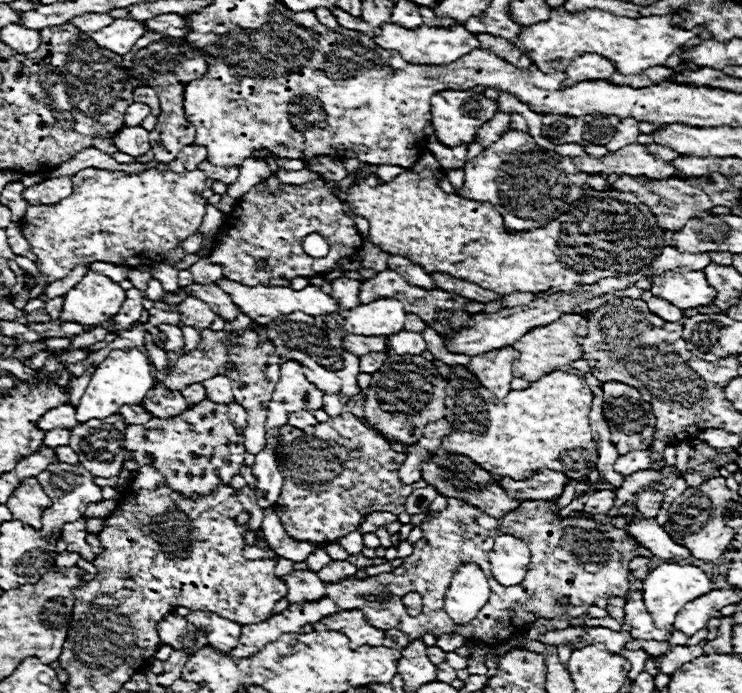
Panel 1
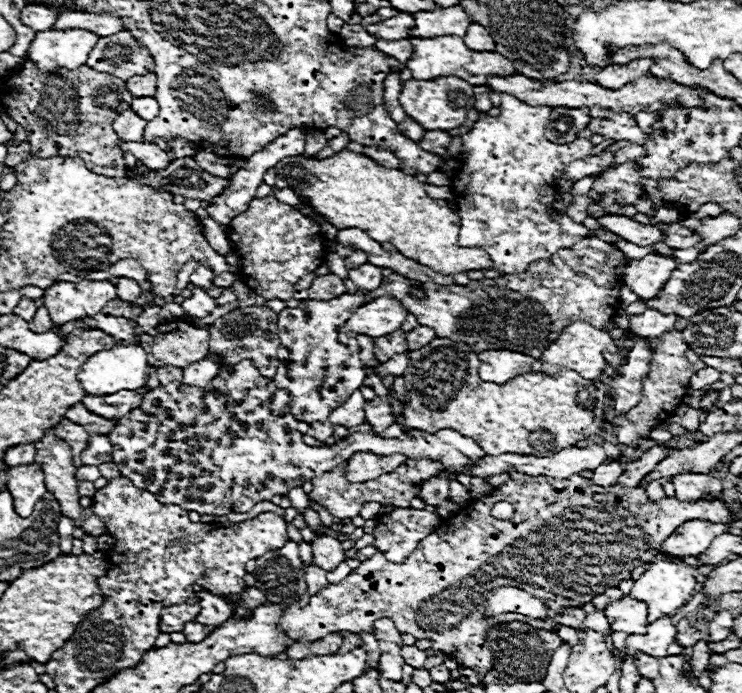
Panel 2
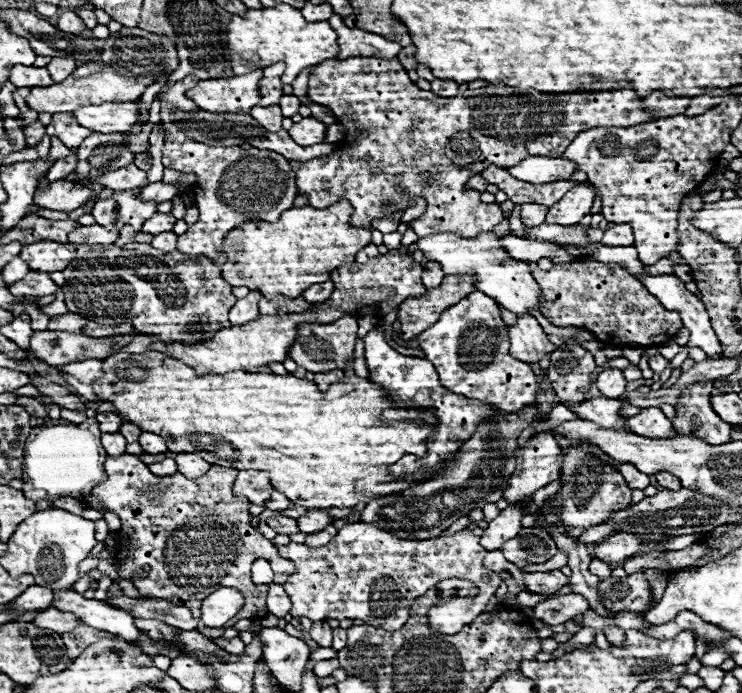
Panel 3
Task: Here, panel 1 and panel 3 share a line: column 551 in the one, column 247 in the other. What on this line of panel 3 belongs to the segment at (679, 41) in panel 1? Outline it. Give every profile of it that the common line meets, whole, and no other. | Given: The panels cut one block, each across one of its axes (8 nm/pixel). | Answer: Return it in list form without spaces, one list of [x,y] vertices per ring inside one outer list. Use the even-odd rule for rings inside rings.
[[[280,4],[274,8],[248,10],[244,18],[234,16],[228,22],[228,49],[230,65],[234,74],[248,74],[256,68],[264,68],[276,62],[286,64],[284,84],[292,84],[300,70],[308,66],[316,66],[324,60],[336,58],[340,52],[336,30],[324,22],[306,22],[298,8],[288,4]]]

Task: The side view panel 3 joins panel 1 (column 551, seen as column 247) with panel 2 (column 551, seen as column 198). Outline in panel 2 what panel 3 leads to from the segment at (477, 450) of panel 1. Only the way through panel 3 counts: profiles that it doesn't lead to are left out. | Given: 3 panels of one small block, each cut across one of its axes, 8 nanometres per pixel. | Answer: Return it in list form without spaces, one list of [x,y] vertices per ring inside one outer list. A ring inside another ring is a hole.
[[[434,338],[428,346],[408,352],[408,368],[406,368],[406,390],[408,402],[404,408],[404,420],[408,428],[422,432],[438,432],[438,430],[456,430],[462,436],[468,436],[480,444],[486,454],[534,454],[534,456],[550,456],[566,446],[576,446],[576,442],[586,440],[598,434],[604,428],[604,400],[606,394],[596,390],[592,380],[578,376],[572,370],[560,370],[554,376],[542,372],[528,372],[512,378],[506,384],[484,382],[478,376],[478,354],[470,350],[464,342],[454,342],[448,338]],[[582,392],[588,392],[588,408],[578,404]]]

